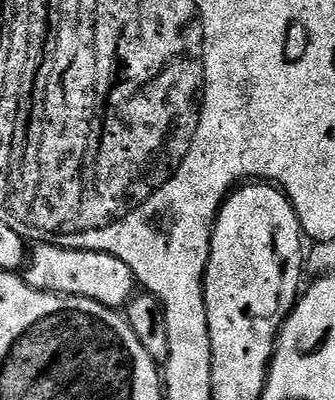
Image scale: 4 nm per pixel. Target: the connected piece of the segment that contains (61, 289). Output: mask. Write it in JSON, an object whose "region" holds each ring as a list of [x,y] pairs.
{"region":[[[36,244],[36,249],[30,250],[29,256],[25,262],[25,268],[21,276],[27,282],[29,287],[37,291],[46,293],[64,293],[66,297],[80,297],[81,299],[93,299],[110,309],[122,310],[127,302],[135,296],[137,292],[137,282],[133,271],[121,259],[117,259],[108,253],[101,251],[85,251],[84,249],[66,249],[56,245]]]}

